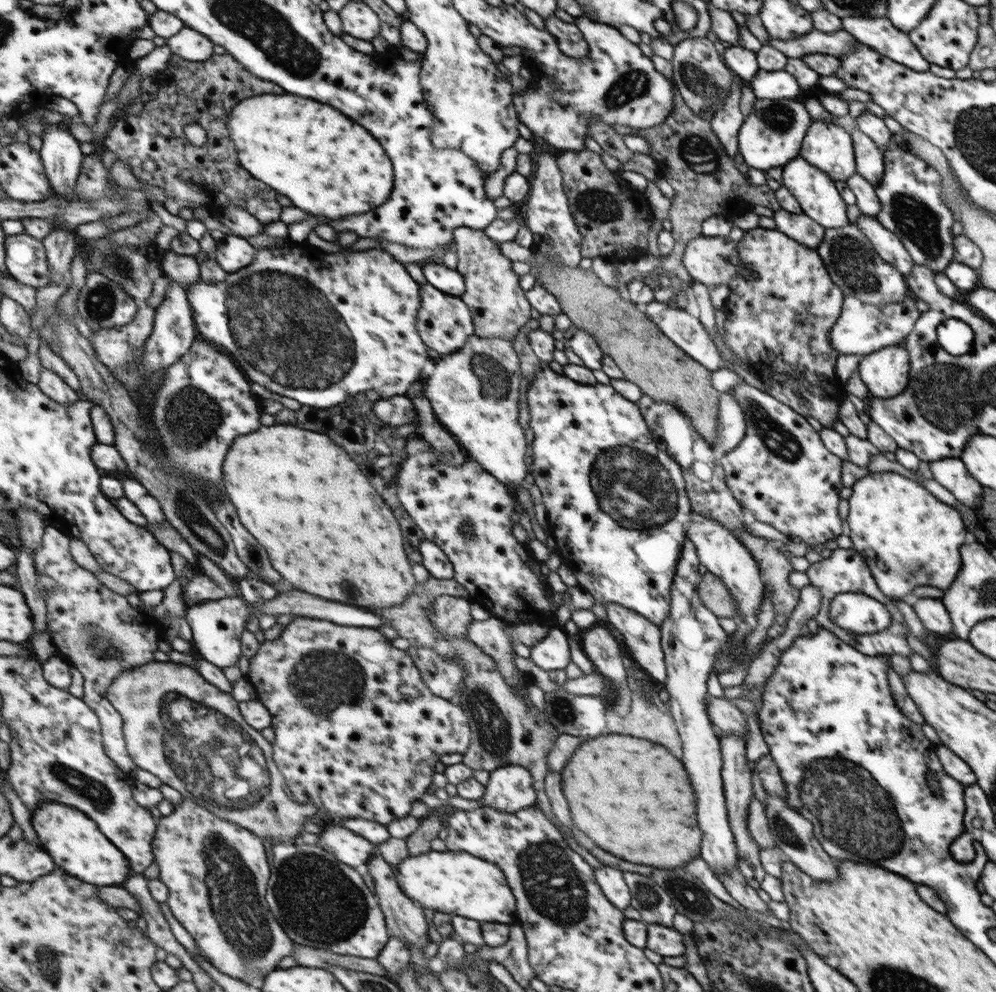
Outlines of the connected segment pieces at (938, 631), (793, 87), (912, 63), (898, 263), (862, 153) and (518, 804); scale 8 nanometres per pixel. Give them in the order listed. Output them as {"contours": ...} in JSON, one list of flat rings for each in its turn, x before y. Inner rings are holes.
{"contours":[[[923,597,912,601,925,631,929,635,947,635,953,632,953,625,941,598]],[[760,69,747,84,758,99,794,99,802,97,805,93,802,87,798,85,796,77,788,73,786,69,783,71]],[[848,16,841,18,841,21,843,29,852,34,857,42,918,72,930,70,930,62,911,44,909,33,898,30,887,16]],[[864,214,860,215,855,224,886,263,893,265,905,278,913,272,915,262,896,233,884,228,877,218,869,218]],[[858,128,852,130,851,140,854,142,858,173,875,188,884,173,884,151]],[[506,765,493,769,485,786,484,806,502,812,516,812,537,802,533,778,526,767]]]}

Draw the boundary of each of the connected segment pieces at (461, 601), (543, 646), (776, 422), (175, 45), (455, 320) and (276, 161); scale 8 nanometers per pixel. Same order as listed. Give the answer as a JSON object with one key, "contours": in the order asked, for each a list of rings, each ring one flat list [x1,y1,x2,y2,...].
{"contours":[[[442,595,434,599,433,622,441,635,467,638,470,624,470,604,464,597]],[[551,628,548,632,535,636,530,658,539,668,548,672,565,670,571,660,568,635,564,629]],[[746,382,730,390,746,415,746,434,742,442,718,460,725,472,725,481,732,496,746,510,751,519,771,524,787,536,799,536,810,546,824,544,842,534,842,522,838,516,842,484,842,460,827,449,823,438,806,420,803,414,782,404,776,397]],[[188,26,180,31,180,34,166,41,175,54,184,56,186,60,192,60,194,63,206,62,216,54,214,52,215,41,203,32,198,32]],[[428,282,420,286,420,297,422,304,416,316,416,329,424,344,440,355,460,350,466,344,466,340,474,335,474,321,468,305,460,297,442,292]],[[294,94,256,96,240,101,234,107,234,111,228,115,227,128,230,129,244,168,280,194,292,198,298,208,308,212,326,214,328,218,356,216,384,204,392,192,395,181,392,164,380,142,352,118,328,104]]]}

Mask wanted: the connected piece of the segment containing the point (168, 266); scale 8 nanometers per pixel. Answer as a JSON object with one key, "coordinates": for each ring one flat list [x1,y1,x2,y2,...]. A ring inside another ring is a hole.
{"coordinates":[[167,251,162,260,163,270,170,274,174,280,178,280,186,290,190,290,202,276,201,264,195,256,176,254]]}

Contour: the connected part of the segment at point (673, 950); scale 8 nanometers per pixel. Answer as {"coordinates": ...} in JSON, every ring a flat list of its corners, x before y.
{"coordinates":[[647,924,647,947,664,956,683,956,686,954,684,936,674,927]]}

